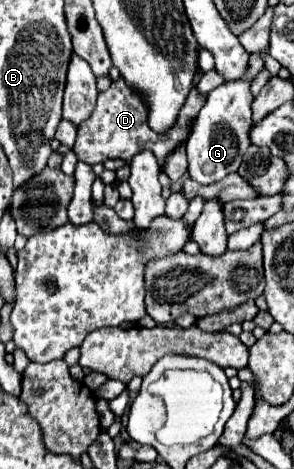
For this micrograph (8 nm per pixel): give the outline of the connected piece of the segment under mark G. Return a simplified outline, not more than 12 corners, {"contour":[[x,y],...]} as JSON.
{"contour":[[267,51],[237,81],[213,89],[187,141],[201,185],[235,173],[251,145],[251,81]]}

